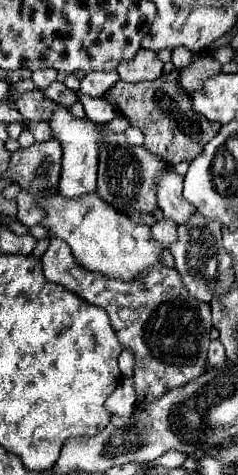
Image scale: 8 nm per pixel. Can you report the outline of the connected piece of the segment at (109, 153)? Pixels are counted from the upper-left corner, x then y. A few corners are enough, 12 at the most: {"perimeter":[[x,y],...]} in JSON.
{"perimeter":[[102,128],[98,194],[124,214],[156,208],[166,162]]}

